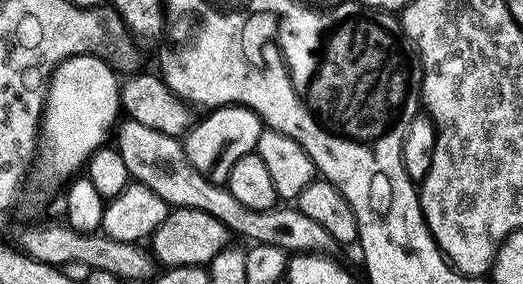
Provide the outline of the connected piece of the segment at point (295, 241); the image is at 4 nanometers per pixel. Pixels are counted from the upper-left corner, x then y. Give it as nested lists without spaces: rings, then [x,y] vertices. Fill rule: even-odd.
[[[130,118],[118,125],[117,140],[118,136],[117,147],[121,158],[125,158],[125,166],[129,169],[132,181],[149,186],[149,190],[158,194],[172,209],[201,210],[221,221],[236,237],[251,240],[252,245],[277,246],[288,254],[331,254],[333,250],[336,251],[334,238],[324,228],[317,226],[317,222],[305,218],[298,207],[276,206],[267,212],[258,212],[243,206],[227,186],[212,183],[193,167],[182,139],[149,130],[149,126],[141,126],[141,122]]]

